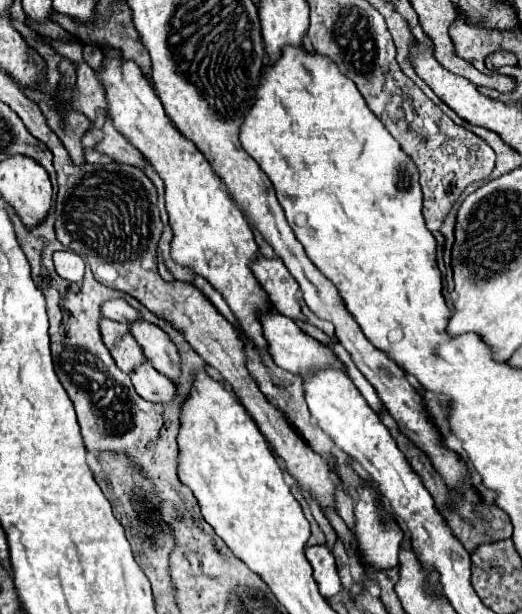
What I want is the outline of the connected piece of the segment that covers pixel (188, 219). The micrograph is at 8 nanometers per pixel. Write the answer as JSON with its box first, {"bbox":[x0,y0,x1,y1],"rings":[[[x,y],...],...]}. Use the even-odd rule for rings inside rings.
{"bbox":[96,53,272,353],"rings":[[[104,53],[104,61],[102,61],[102,67],[96,69],[96,77],[104,85],[108,113],[110,113],[114,127],[138,151],[142,151],[142,155],[152,163],[152,167],[158,171],[158,175],[166,183],[166,211],[168,211],[168,217],[170,217],[170,227],[174,231],[172,245],[170,245],[172,247],[172,259],[178,265],[190,267],[192,271],[196,271],[198,275],[208,279],[212,283],[212,287],[216,291],[220,291],[224,301],[230,305],[230,309],[232,309],[232,313],[238,321],[238,327],[246,333],[246,337],[254,343],[254,347],[260,353],[268,353],[266,339],[264,339],[264,333],[262,333],[262,327],[260,327],[260,315],[270,313],[272,309],[270,309],[268,295],[262,291],[260,283],[256,281],[256,277],[252,275],[252,269],[250,269],[250,265],[260,257],[260,249],[254,241],[254,233],[252,233],[246,217],[242,215],[242,211],[238,209],[238,205],[234,203],[230,193],[226,191],[226,187],[224,187],[222,179],[216,175],[212,163],[196,147],[196,143],[192,143],[190,139],[180,135],[180,131],[176,131],[176,125],[168,119],[168,115],[166,115],[158,95],[156,95],[152,81],[146,75],[142,75],[138,63],[132,63],[132,61],[124,59],[122,55],[110,57],[108,53]]]}

